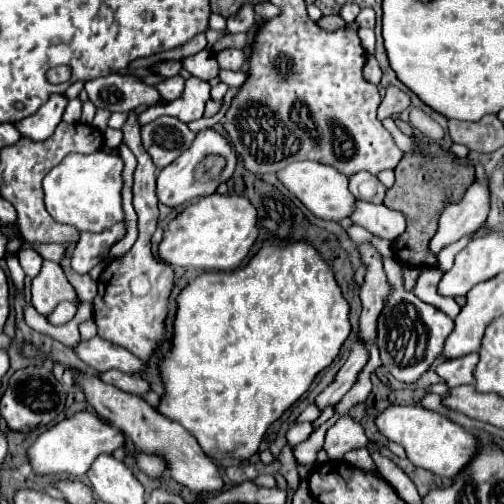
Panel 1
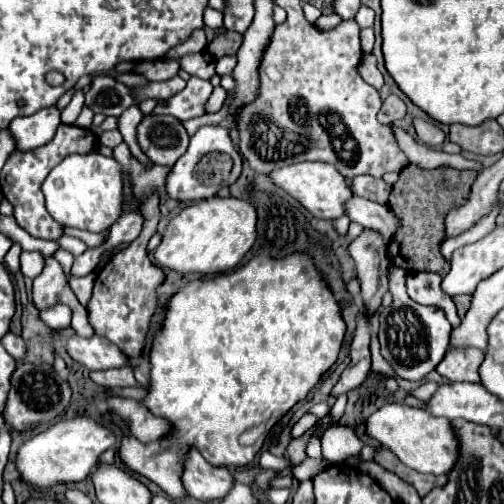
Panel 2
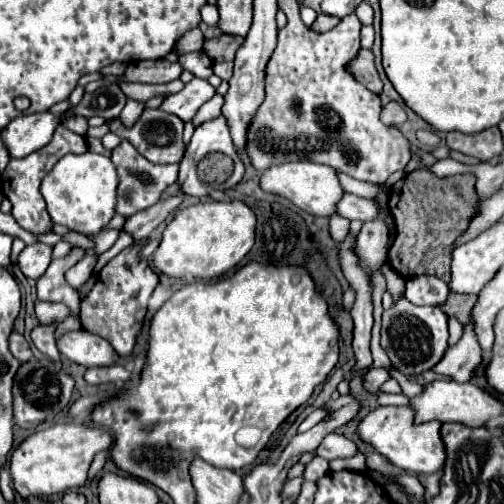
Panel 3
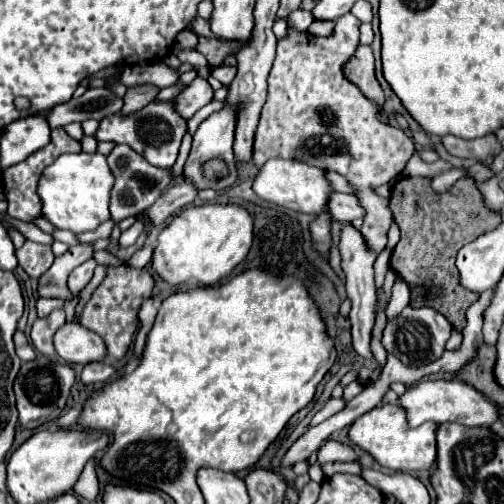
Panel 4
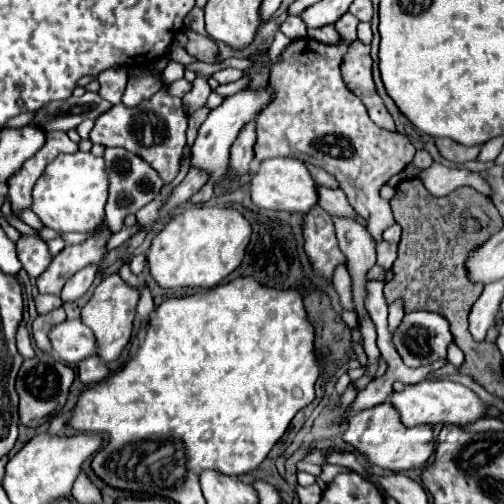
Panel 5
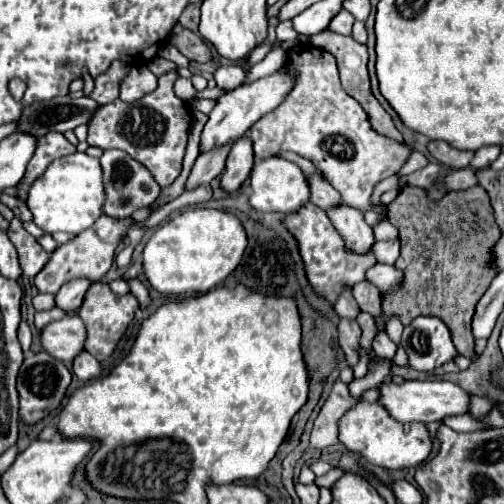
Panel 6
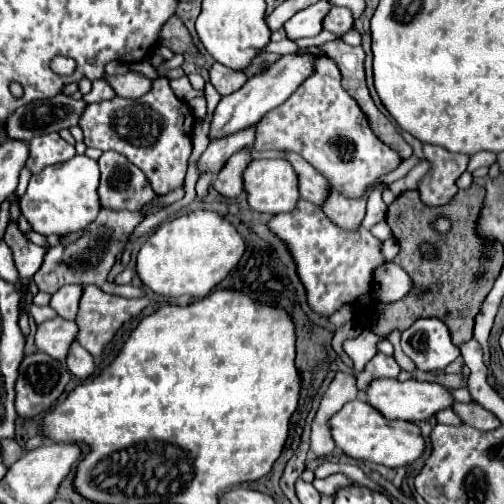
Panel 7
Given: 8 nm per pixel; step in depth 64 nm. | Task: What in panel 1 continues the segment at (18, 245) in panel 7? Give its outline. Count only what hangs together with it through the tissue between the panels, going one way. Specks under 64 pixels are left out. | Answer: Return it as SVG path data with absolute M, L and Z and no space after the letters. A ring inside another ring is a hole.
M22 248L22 250L18 252L18 258L20 258L20 264L22 264L26 276L34 278L34 276L40 272L40 268L42 268L42 256L40 256L36 250L26 250L26 248Z

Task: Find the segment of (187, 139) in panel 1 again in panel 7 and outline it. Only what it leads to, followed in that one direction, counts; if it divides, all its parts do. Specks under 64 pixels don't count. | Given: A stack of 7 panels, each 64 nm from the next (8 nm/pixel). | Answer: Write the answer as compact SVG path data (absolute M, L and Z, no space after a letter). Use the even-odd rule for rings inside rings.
M160 76L152 90L136 100L126 100L114 96L112 100L88 104L80 116L80 128L84 132L84 144L88 148L98 148L102 152L114 150L128 158L130 164L138 166L156 196L164 196L184 184L186 164L192 154L192 126L194 116L188 110L188 130L186 130L186 112L184 102L178 100L168 84L168 78Z

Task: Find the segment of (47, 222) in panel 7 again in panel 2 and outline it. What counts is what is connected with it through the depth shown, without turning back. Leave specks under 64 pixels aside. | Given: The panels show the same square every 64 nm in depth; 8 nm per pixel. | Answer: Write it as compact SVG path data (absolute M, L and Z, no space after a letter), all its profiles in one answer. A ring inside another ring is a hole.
M98 152L66 156L42 184L46 208L62 226L74 226L88 232L108 230L122 214L122 170L114 158Z

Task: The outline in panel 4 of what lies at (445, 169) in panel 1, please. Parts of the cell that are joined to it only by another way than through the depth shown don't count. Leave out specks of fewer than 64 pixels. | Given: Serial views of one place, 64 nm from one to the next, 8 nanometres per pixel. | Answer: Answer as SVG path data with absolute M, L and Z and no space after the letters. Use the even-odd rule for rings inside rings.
M400 178L392 186L390 208L394 212L394 222L402 232L390 266L396 276L408 284L410 290L416 286L432 292L432 296L410 300L410 306L436 308L458 332L462 332L466 326L466 310L478 300L480 294L468 292L460 284L456 272L456 252L464 244L476 240L476 236L482 236L484 232L500 226L500 212L486 208L484 196L478 192L472 178L462 178L444 194L436 194L430 188L430 178Z

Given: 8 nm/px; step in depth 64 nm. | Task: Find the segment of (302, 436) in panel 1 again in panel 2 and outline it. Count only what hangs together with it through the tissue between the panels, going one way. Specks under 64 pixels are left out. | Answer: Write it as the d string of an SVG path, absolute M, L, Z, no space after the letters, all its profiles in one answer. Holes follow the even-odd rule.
M304 414L304 416L296 422L296 426L292 428L292 438L300 438L300 436L306 434L316 422L318 422L318 416L314 416L314 414Z

